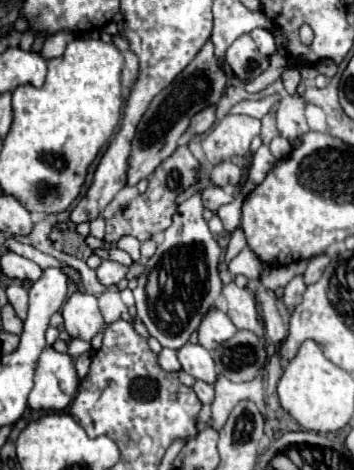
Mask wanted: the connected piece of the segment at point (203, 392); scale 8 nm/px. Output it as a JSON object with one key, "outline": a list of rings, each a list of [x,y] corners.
{"outline":[[[195,381],[193,391],[197,393],[197,397],[199,397],[201,403],[207,403],[207,405],[213,403],[213,385],[209,385],[209,383],[201,383],[201,381]]]}

